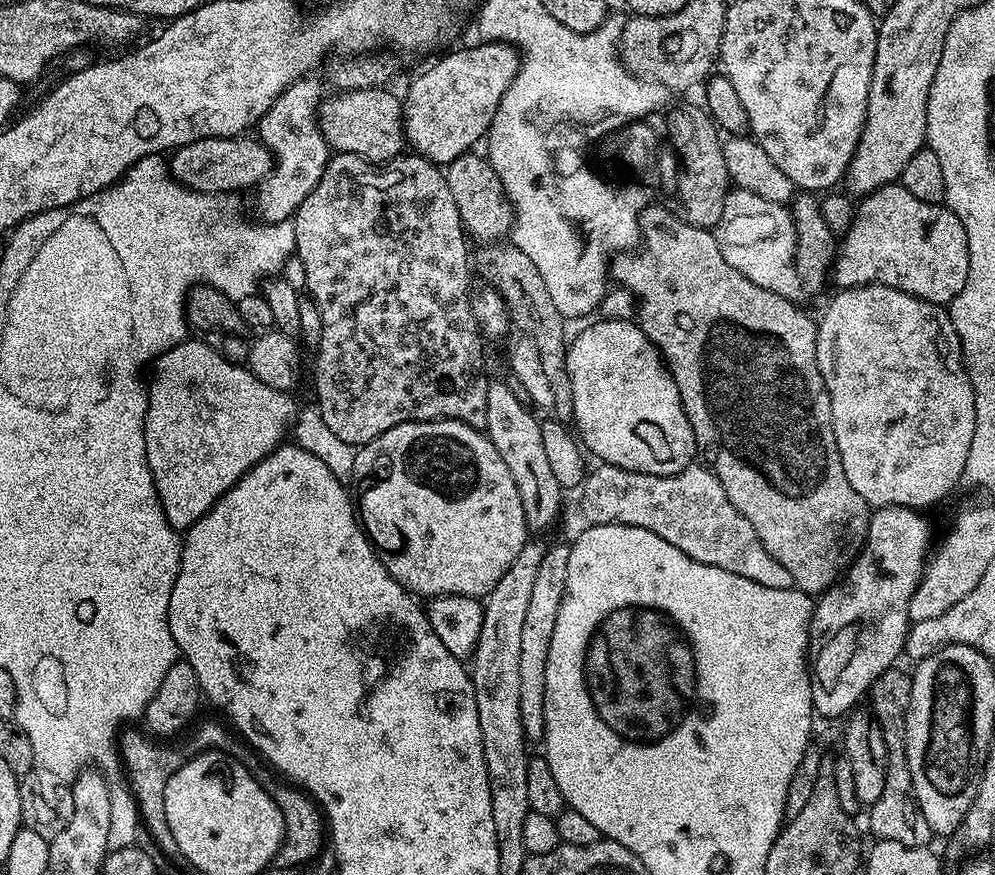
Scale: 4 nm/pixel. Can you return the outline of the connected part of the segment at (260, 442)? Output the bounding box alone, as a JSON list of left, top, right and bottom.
[144,338,298,530]

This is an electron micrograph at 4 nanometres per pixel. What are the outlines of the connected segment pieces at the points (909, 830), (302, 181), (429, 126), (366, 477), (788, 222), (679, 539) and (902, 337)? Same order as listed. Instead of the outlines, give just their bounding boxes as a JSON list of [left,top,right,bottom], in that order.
[[867,666,921,847],[255,78,330,224],[402,42,521,166],[350,420,530,598],[714,189,806,301],[579,462,793,590],[816,284,976,510]]

